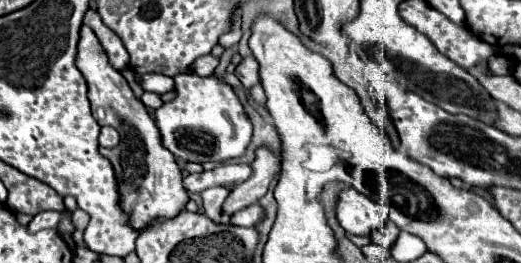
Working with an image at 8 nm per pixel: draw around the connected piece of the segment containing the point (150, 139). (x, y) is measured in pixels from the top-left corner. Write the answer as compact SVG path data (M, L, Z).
M87 25L81 27L77 67L87 79L93 117L97 119L99 125L111 125L121 135L121 143L115 149L103 149L101 155L113 161L113 169L117 173L117 181L121 189L121 199L125 209L133 213L133 225L145 229L155 219L175 217L179 211L183 211L185 203L189 201L181 185L183 179L181 169L177 167L173 153L163 147L159 129L155 121L149 117L145 105L135 97L127 79L109 65L109 59L99 39L95 37L93 29Z

